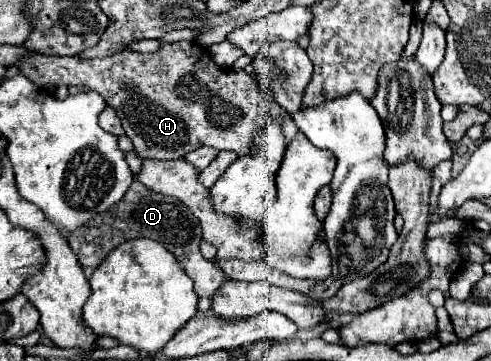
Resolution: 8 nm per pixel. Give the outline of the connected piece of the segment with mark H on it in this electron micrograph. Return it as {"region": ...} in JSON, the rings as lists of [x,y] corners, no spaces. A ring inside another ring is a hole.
{"region":[[[178,41],[170,45],[162,45],[156,53],[132,53],[120,51],[118,55],[108,55],[102,59],[78,59],[78,57],[54,57],[54,55],[28,55],[22,63],[16,63],[20,75],[28,77],[42,89],[60,87],[60,85],[84,85],[88,89],[98,91],[106,103],[116,109],[122,127],[140,159],[182,159],[186,153],[194,151],[200,145],[214,147],[218,151],[236,151],[240,157],[248,155],[254,145],[254,135],[258,129],[264,127],[268,117],[278,115],[282,119],[286,139],[294,139],[298,127],[292,123],[292,117],[274,103],[274,97],[258,85],[254,73],[238,71],[238,69],[224,69],[218,67],[208,49],[200,47],[194,41]]]}

